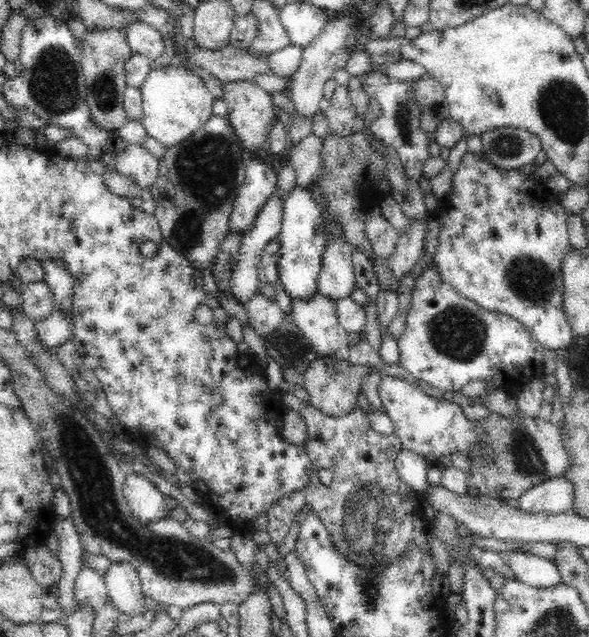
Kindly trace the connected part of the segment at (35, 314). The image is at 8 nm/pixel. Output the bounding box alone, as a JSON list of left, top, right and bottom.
[20,280,56,321]

